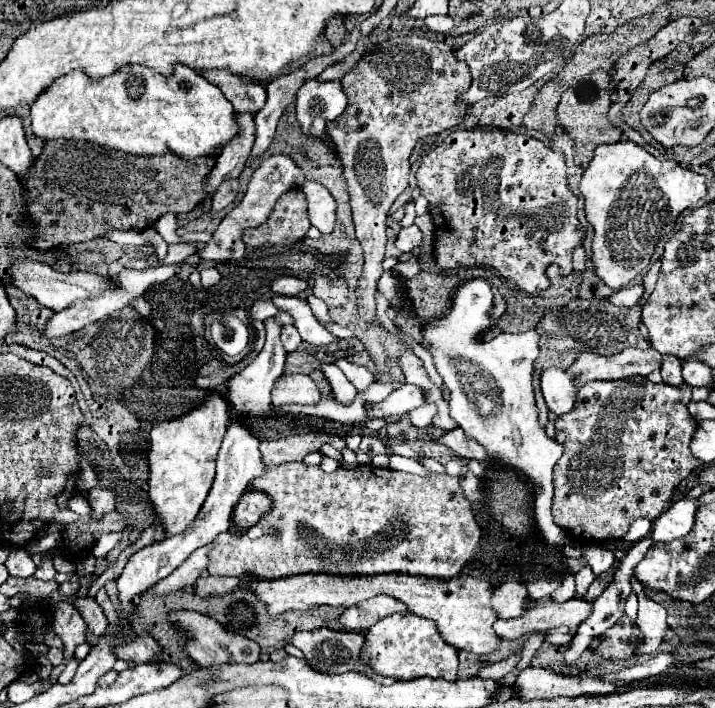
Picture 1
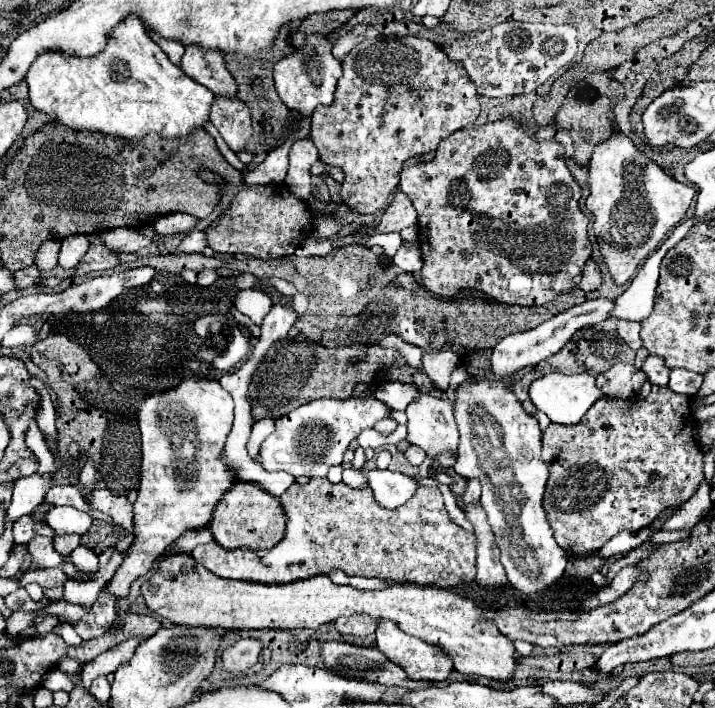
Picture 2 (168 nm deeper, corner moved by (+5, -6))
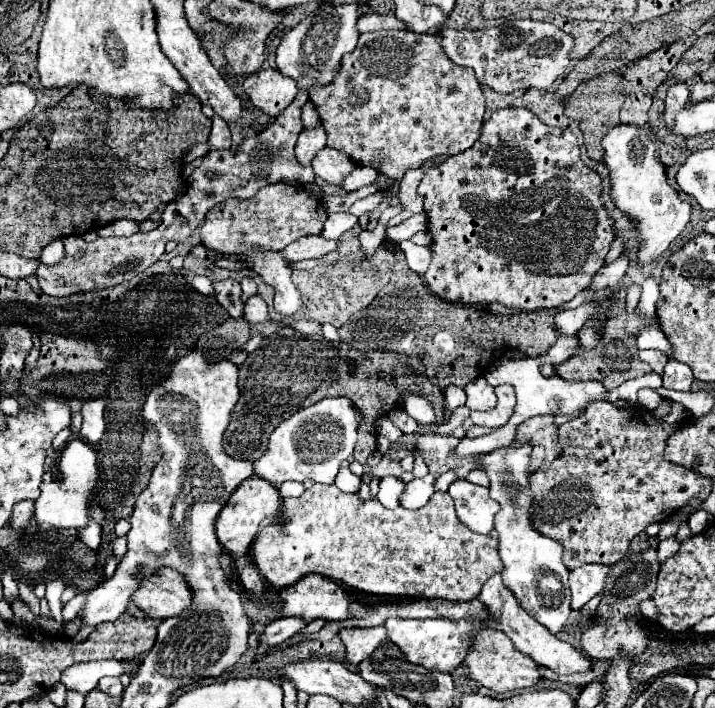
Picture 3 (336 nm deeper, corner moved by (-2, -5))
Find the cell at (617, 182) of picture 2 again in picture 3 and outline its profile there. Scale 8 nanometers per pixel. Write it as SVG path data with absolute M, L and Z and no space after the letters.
M618 125L608 131L602 139L602 147L606 151L604 163L610 171L610 197L614 205L628 215L638 233L638 255L636 267L652 263L658 255L662 255L668 245L682 233L692 215L692 205L688 199L682 199L680 193L670 187L666 177L666 167L658 157L658 147L652 143L644 129L636 125Z

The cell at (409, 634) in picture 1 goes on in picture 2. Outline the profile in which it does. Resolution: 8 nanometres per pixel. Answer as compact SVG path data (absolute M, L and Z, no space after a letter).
M379 620L377 626L377 648L395 664L399 664L411 680L431 680L431 682L443 682L447 680L447 676L453 670L453 662L451 658L443 652L443 648L439 646L431 646L419 638L407 636L403 630L399 630L399 626L395 622L389 620Z

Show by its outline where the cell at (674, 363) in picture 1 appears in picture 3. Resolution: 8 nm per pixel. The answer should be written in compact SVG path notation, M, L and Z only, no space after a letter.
M640 351L640 359L646 361L654 373L662 375L664 373L664 365L668 361L668 357L662 351Z

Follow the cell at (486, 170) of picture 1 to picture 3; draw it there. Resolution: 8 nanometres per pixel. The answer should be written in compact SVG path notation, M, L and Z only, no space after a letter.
M524 107L494 111L470 149L426 169L418 185L418 193L424 197L428 233L432 235L432 263L424 281L430 291L434 285L440 299L460 305L500 303L534 311L572 301L592 283L616 237L600 191L600 175L584 165L576 137L570 131L544 125Z

